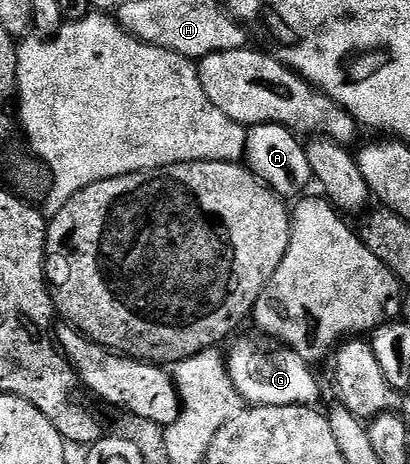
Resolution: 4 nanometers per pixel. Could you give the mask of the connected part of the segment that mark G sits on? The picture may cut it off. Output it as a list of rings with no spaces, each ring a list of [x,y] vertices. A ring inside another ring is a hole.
[[[267,338],[246,339],[226,351],[230,381],[239,398],[248,405],[261,407],[298,407],[315,404],[320,387],[297,354],[273,345]]]

